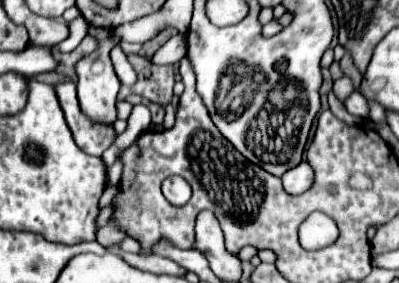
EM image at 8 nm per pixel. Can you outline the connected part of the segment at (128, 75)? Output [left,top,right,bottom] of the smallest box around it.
[111,46,137,86]

